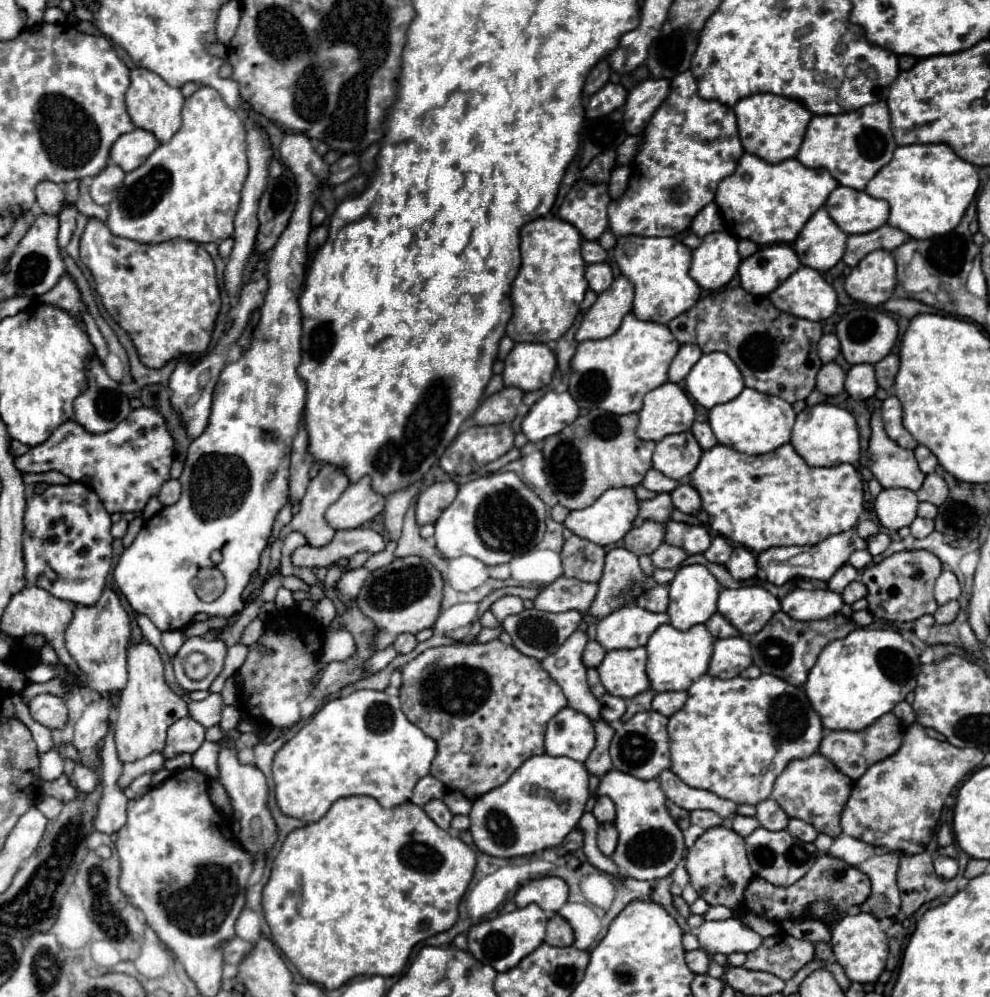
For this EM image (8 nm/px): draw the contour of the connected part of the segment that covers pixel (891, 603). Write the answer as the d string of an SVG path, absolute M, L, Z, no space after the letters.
M903 550L875 566L869 566L861 574L861 582L867 586L867 602L869 612L877 618L885 618L889 622L907 622L917 620L923 614L933 614L939 604L933 598L933 584L939 578L943 564L939 558L927 550Z

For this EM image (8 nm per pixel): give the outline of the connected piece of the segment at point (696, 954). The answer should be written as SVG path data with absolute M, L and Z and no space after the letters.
M699 948L699 950L687 952L687 954L685 954L685 962L687 962L687 966L689 966L691 972L695 972L695 974L705 974L711 960L709 960L707 952Z

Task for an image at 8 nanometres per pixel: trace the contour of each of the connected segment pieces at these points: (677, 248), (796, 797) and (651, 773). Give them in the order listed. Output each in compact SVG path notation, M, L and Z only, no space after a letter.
M619 238L613 256L623 276L635 286L633 314L639 320L669 324L675 316L687 312L699 300L701 288L689 276L691 250L675 238Z
M813 754L811 758L789 762L787 770L783 770L783 774L775 780L771 796L779 802L789 818L799 818L815 826L817 832L835 838L837 834L841 834L839 818L849 800L851 786L853 782L845 774L841 774L827 758L823 758L821 754Z
M639 712L631 720L627 720L611 740L611 760L613 768L637 776L641 780L653 780L671 764L669 754L669 736L667 736L667 718L659 712Z

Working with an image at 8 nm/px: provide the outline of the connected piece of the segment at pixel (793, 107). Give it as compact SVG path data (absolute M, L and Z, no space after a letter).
M753 94L735 104L735 116L737 116L737 126L739 126L739 136L743 142L743 148L747 154L753 154L769 164L779 164L783 160L795 158L807 124L813 118L813 114L801 106L795 100L775 96L775 94Z

